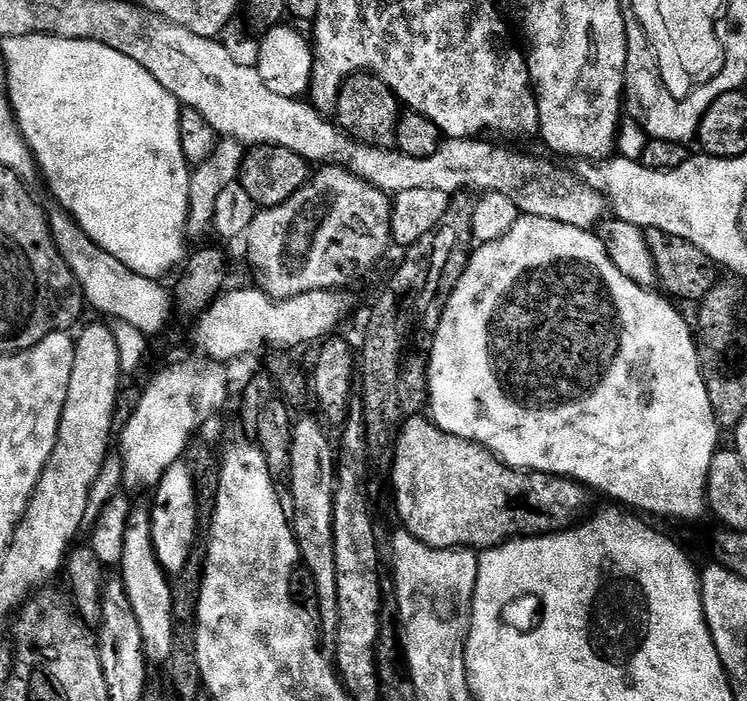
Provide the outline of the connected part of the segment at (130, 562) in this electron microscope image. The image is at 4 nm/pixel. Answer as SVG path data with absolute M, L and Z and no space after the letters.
M134 514L128 519L120 571L129 602L132 603L134 614L140 624L147 659L154 664L167 663L171 659L175 640L175 620L172 617L173 585L167 580L169 577L154 554L153 526L149 515Z

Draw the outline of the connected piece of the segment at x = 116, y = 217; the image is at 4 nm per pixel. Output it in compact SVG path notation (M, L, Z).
M41 34L38 36L10 36L3 41L4 44L4 56L2 56L3 63L8 66L8 100L12 103L12 113L16 116L16 125L19 126L21 134L24 136L24 140L28 143L28 148L31 150L32 155L36 158L37 169L48 179L48 184L52 187L52 192L61 200L63 211L67 212L73 220L76 221L78 227L80 227L86 235L88 235L92 241L95 242L102 250L106 250L106 254L112 254L114 258L124 263L130 271L136 272L140 276L145 276L147 280L159 281L160 276L164 276L167 272L172 272L176 267L183 265L186 260L186 253L189 243L189 234L187 230L188 224L188 208L190 207L191 196L191 178L193 176L193 169L188 163L186 154L182 150L182 130L180 129L180 113L182 111L182 105L176 97L171 96L166 90L166 86L162 86L162 82L158 82L158 78L154 78L154 74L150 74L150 70L143 68L138 62L134 62L134 58L130 58L126 54L122 54L118 50L114 50L110 46L106 46L102 42L94 42L93 40L71 40L70 38L62 38L61 36L49 36L47 34Z

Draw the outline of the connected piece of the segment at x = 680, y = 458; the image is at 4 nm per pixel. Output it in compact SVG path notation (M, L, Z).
M521 215L504 237L491 244L481 244L473 251L472 259L468 261L468 269L466 269L463 275L463 283L461 283L455 295L452 297L451 305L448 305L447 316L444 316L443 327L441 327L439 344L436 344L436 353L433 356L432 397L435 401L437 419L440 420L440 424L444 425L444 428L450 429L450 434L452 436L466 438L467 440L474 441L476 444L484 440L481 444L483 448L487 448L492 444L489 450L492 451L495 456L499 456L505 464L512 460L511 464L508 466L509 468L518 468L522 470L524 465L532 464L528 472L541 472L543 468L548 468L548 471L545 473L546 475L558 476L561 478L566 478L568 473L572 472L571 476L568 478L569 480L577 481L596 492L604 491L605 488L608 488L606 491L608 497L616 502L628 503L629 505L627 505L627 507L629 509L639 510L644 514L647 514L646 512L653 512L656 516L684 516L687 514L688 508L698 507L705 499L708 491L708 471L712 465L714 454L718 450L719 444L716 443L719 442L720 435L722 435L722 429L720 425L716 423L714 410L710 406L710 394L706 394L706 382L704 381L702 363L700 364L700 356L692 330L683 316L670 304L672 302L667 297L664 297L664 299L654 294L655 292L643 288L642 285L633 282L622 270L616 269L615 266L612 265L612 261L608 259L607 251L602 250L601 241L599 244L596 240L588 240L588 236L589 233L583 228L575 228L569 224L557 224L541 216Z

